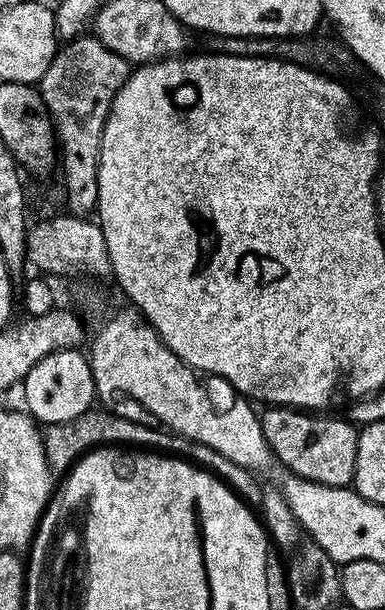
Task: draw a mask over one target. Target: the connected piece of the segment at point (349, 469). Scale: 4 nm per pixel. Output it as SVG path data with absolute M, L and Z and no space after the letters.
M279 405L261 410L259 416L262 433L279 466L327 487L346 487L355 480L360 432L347 418L331 419L328 413L305 413Z

